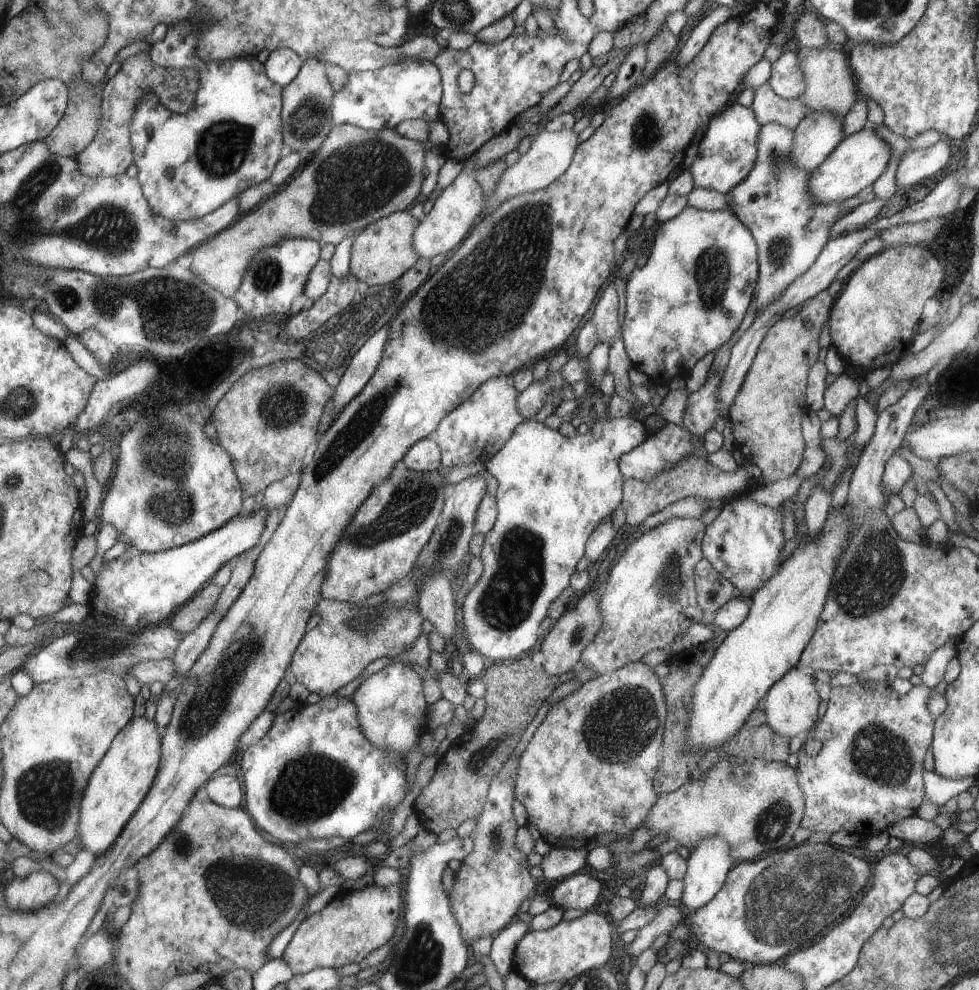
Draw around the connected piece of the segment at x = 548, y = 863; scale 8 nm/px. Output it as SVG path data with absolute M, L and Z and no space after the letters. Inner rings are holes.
M550 848L543 855L541 865L543 876L550 882L558 882L563 878L578 872L587 862L586 848L572 850L572 848Z

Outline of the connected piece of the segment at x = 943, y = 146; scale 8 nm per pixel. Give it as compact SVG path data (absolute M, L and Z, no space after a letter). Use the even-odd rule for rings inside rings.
M938 141L926 150L906 151L900 158L896 172L898 188L916 186L922 180L940 173L952 156L950 146L944 141Z

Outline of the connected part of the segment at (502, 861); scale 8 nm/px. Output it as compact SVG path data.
M520 754L507 760L500 772L492 779L484 812L476 820L476 836L470 856L462 861L462 866L454 874L454 884L448 890L467 946L482 936L495 936L514 920L520 904L532 897L536 880L530 874L530 864L526 854L514 846L518 824L512 816L516 775L519 774Z

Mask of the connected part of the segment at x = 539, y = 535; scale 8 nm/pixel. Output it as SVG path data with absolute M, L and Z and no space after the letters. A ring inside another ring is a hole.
M605 415L597 417L585 434L578 432L573 437L565 437L543 422L524 419L500 452L484 463L489 474L498 480L499 489L495 493L498 514L494 526L485 534L480 552L482 575L462 606L462 628L470 647L485 656L489 663L518 659L518 654L528 654L540 640L540 624L548 616L548 606L568 586L574 566L584 554L588 536L623 502L626 479L619 462L647 439L644 425L644 421L630 415L621 418Z

